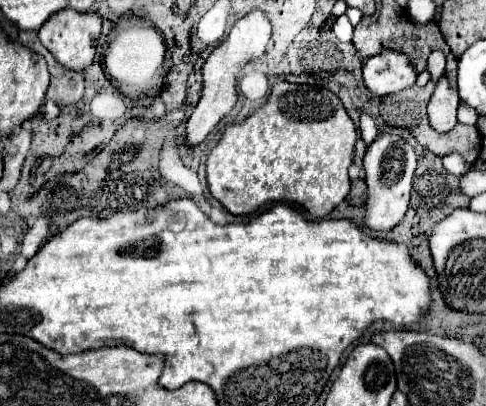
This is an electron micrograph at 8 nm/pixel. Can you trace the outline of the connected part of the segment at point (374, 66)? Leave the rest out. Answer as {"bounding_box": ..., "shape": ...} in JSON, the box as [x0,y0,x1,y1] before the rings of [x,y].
{"bounding_box":[363,50,417,96],"shape":[[[385,50],[385,54],[369,58],[363,62],[363,66],[363,82],[375,96],[401,92],[413,86],[417,80],[413,64],[405,58],[405,54],[397,54],[393,50]]]}

